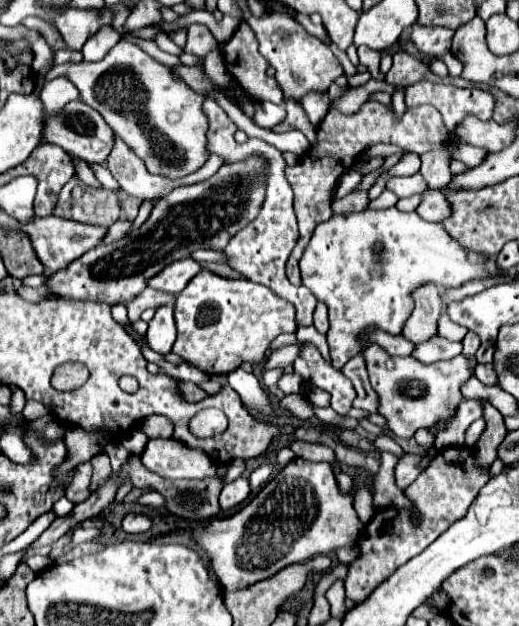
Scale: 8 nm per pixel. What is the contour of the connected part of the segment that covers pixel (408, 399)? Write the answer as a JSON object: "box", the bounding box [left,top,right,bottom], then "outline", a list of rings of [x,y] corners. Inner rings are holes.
{"box":[363,347,473,437],"outline":[[[381,347],[363,349],[367,371],[373,389],[379,393],[379,413],[387,419],[387,427],[397,437],[413,437],[419,427],[435,427],[445,419],[451,419],[463,401],[461,385],[471,377],[473,361],[457,355],[449,361],[437,361],[431,365],[417,363],[413,357],[391,357]]]}

